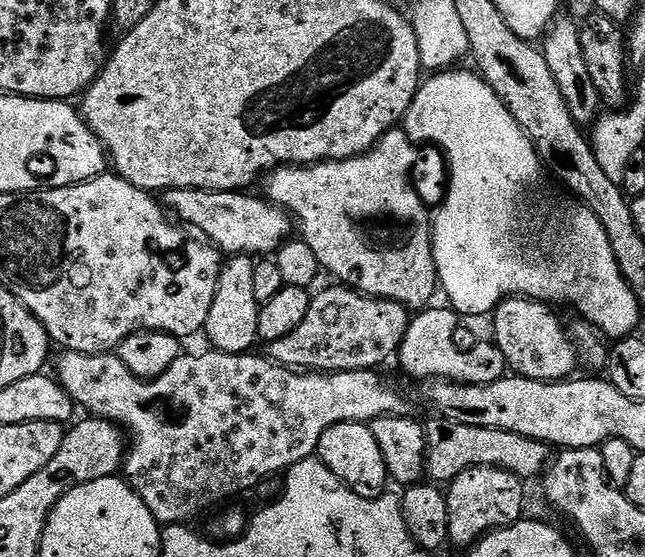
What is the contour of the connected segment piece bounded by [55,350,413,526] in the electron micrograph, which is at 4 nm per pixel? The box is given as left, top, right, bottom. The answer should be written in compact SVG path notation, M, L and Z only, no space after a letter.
M207 350L201 356L188 356L182 354L166 370L166 374L156 376L152 380L144 380L141 376L135 376L120 360L119 355L103 352L97 356L82 354L81 352L61 351L60 361L56 364L55 375L60 381L60 385L70 394L73 405L85 408L85 413L102 420L111 420L113 424L120 425L121 428L130 433L130 451L125 455L122 465L123 479L127 480L129 486L146 502L150 514L154 514L156 523L161 526L169 524L187 525L188 520L203 514L207 508L212 508L215 504L220 504L223 500L228 500L231 496L236 496L239 492L248 492L259 489L260 483L264 480L271 480L287 473L298 462L313 459L317 455L322 434L339 424L367 424L382 418L383 416L406 416L413 410L412 404L395 388L392 384L387 384L376 370L350 370L349 372L310 372L307 370L293 370L283 368L281 364L276 364L273 360L265 358L263 355L226 354L215 350Z

